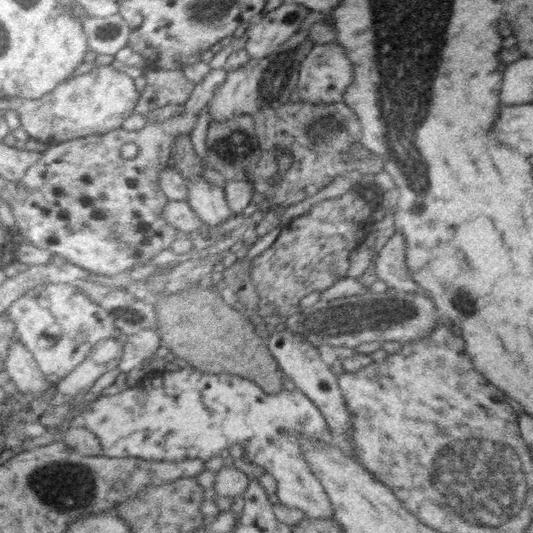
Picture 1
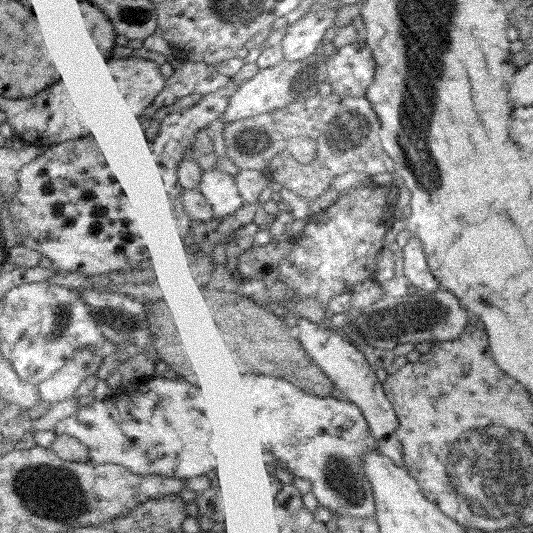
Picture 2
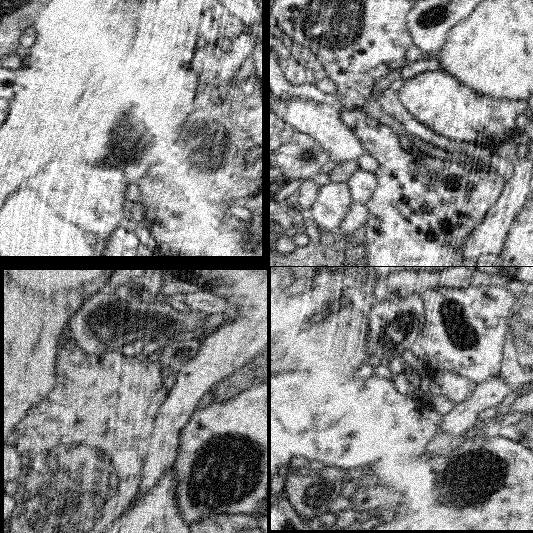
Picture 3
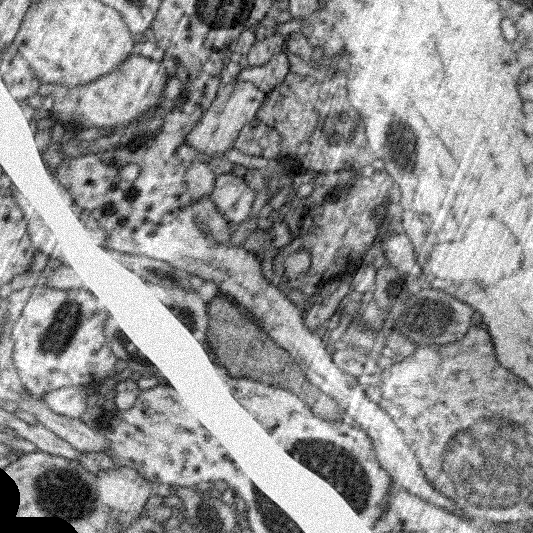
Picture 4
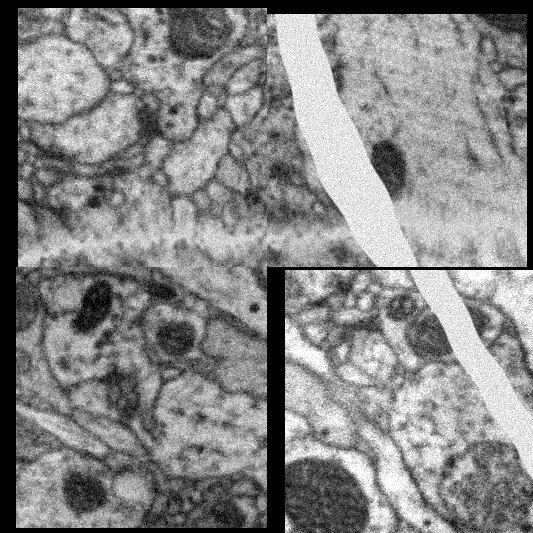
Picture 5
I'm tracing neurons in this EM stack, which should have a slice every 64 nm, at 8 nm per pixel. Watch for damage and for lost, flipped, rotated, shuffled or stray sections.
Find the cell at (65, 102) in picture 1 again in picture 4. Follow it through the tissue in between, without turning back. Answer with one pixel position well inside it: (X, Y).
(121, 98)

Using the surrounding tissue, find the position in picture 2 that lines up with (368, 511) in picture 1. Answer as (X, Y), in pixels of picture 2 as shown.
(400, 503)

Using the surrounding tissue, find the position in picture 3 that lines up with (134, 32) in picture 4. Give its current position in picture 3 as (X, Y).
(434, 51)

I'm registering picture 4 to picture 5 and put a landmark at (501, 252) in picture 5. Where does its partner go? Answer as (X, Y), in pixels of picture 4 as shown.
(494, 241)

